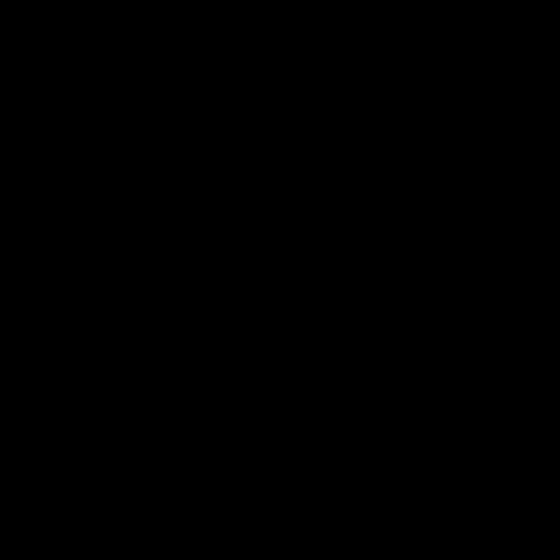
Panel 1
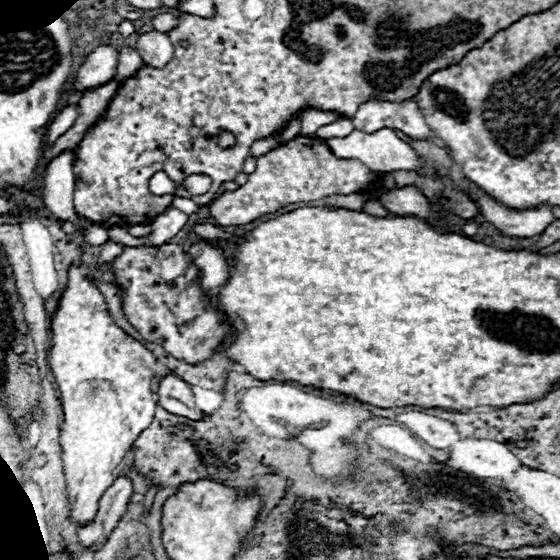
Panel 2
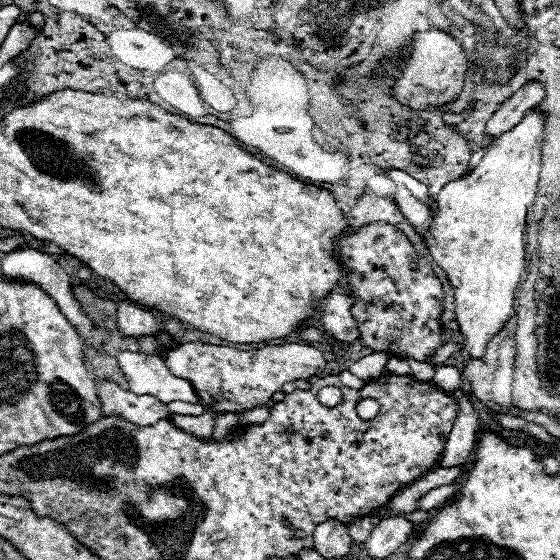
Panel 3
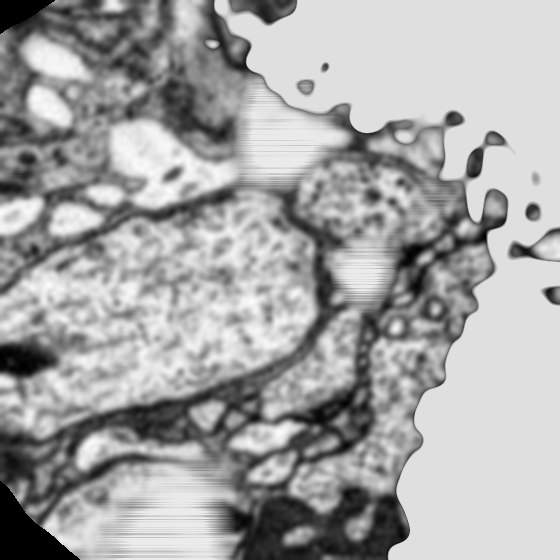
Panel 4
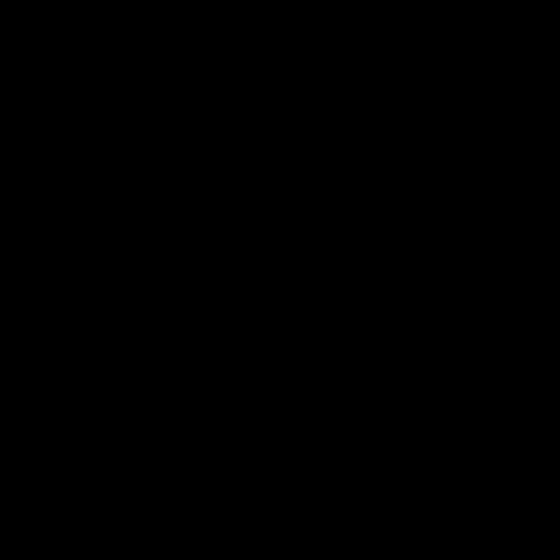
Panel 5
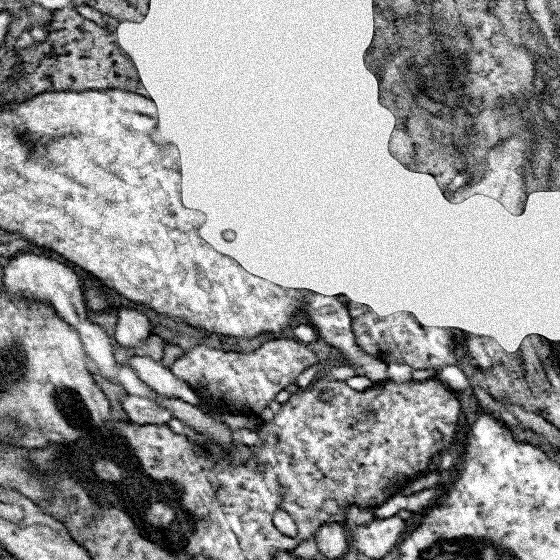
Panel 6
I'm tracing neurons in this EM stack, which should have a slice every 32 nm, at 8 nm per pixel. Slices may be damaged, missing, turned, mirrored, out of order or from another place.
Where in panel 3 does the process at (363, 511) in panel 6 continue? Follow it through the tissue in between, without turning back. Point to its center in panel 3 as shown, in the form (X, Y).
(360, 529)

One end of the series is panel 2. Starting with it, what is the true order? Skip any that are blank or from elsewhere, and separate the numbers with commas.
2, 3, 4, 6

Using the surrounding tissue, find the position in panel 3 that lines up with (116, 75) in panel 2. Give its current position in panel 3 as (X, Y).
(377, 524)

